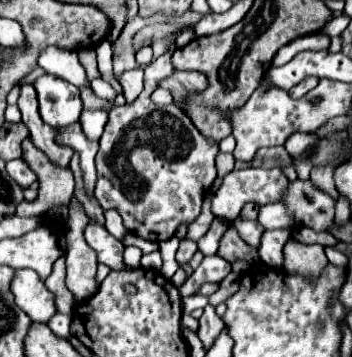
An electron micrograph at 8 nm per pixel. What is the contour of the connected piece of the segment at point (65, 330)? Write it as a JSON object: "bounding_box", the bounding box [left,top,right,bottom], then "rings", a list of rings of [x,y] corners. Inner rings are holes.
{"bounding_box":[48,312,72,338],"rings":[[[56,312],[56,316],[52,316],[48,326],[56,332],[56,336],[68,338],[70,336],[70,322],[72,322],[72,316],[64,316],[64,314]]]}

